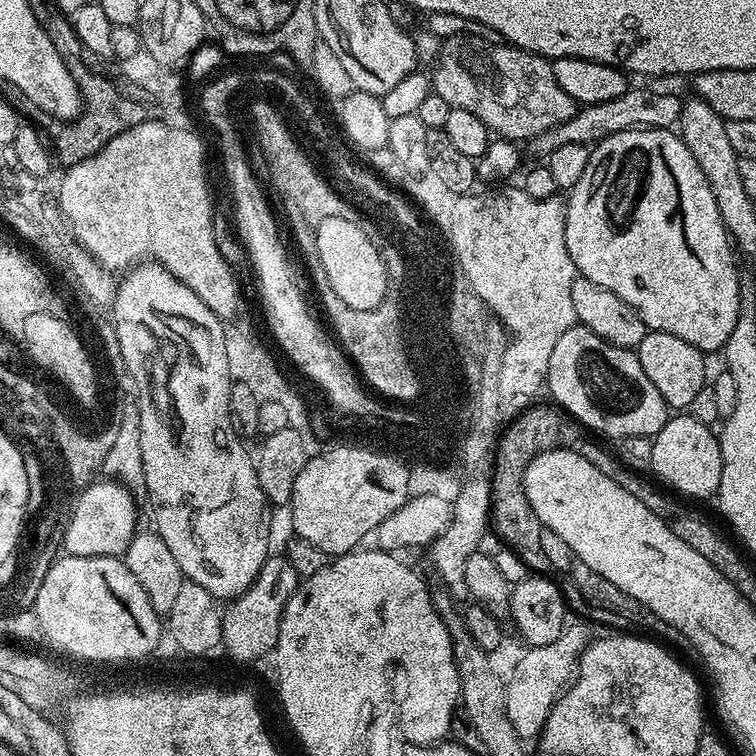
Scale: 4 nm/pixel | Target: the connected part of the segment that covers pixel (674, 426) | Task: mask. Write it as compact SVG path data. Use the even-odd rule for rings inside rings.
M676 414L667 420L662 430L658 430L658 434L652 437L654 458L651 471L656 472L655 479L665 480L673 493L715 497L722 482L722 450L717 433L712 431L709 425L698 422L687 414Z

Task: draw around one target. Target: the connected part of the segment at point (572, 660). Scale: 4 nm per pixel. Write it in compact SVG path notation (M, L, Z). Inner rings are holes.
M569 623L558 634L550 646L528 648L520 656L520 661L506 676L506 714L510 722L514 722L514 730L525 742L535 741L544 729L546 718L550 718L550 710L559 700L564 689L572 683L576 671L576 662L590 642L588 628L584 624Z

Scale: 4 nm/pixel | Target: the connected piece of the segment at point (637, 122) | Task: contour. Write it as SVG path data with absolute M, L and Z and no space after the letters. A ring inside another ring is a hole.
M629 87L622 98L614 98L601 104L585 104L577 107L576 112L566 122L554 126L536 137L535 147L544 148L545 153L558 150L558 146L567 144L583 144L595 146L610 134L618 134L631 128L666 128L671 129L680 119L682 107L681 97L672 92L655 92L652 88Z

